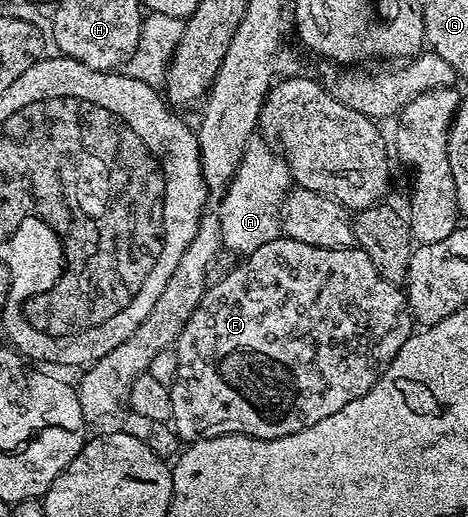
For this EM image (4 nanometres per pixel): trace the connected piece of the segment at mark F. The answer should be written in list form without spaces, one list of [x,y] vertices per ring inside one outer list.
[[[278,237],[267,241],[267,245],[259,245],[259,249],[248,252],[244,259],[245,263],[239,264],[234,271],[227,272],[218,283],[216,280],[208,288],[201,306],[193,314],[193,318],[175,344],[178,367],[176,378],[171,384],[173,392],[171,426],[176,429],[179,437],[186,444],[224,435],[278,439],[287,437],[291,433],[299,433],[311,425],[319,425],[323,417],[331,417],[331,413],[339,413],[343,405],[351,405],[351,401],[366,395],[381,380],[391,361],[395,361],[399,349],[403,349],[403,345],[415,331],[415,320],[412,311],[409,310],[406,292],[398,284],[387,281],[387,277],[381,275],[379,268],[360,246],[323,249],[315,245],[303,245],[303,241]]]

